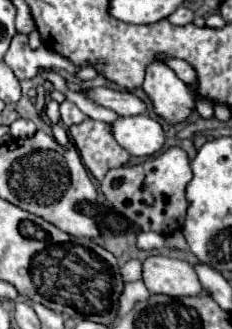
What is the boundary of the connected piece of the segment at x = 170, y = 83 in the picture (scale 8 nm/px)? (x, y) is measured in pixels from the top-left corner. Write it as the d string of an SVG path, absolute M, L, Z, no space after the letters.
M153 61L145 69L143 89L153 101L155 111L169 123L185 121L195 109L195 101L185 83L161 61Z

